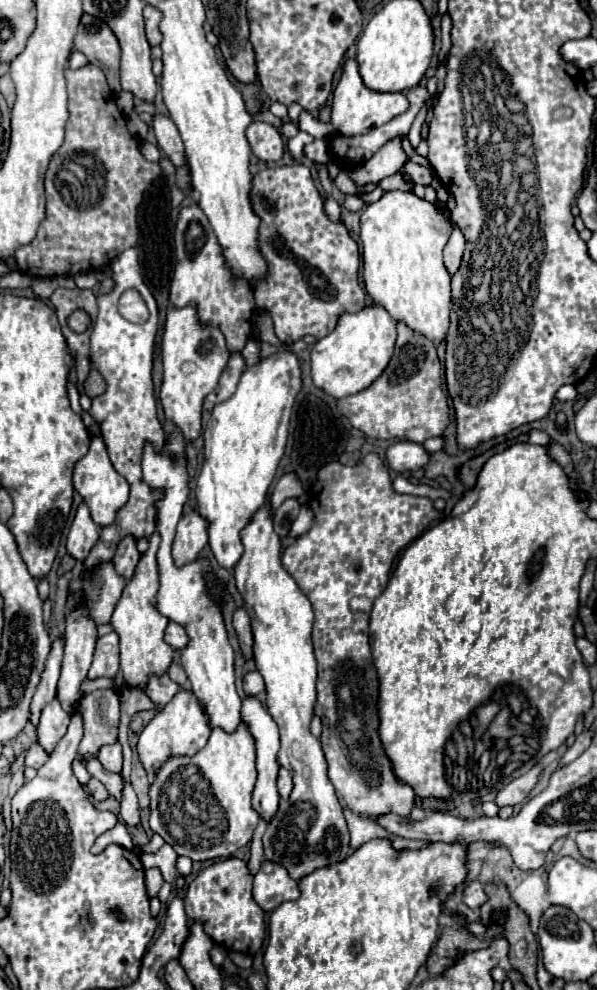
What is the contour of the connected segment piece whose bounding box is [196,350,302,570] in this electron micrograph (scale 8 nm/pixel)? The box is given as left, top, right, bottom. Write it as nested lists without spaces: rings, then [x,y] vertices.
[[[280,350],[268,358],[260,358],[258,364],[248,366],[238,382],[236,392],[222,404],[216,404],[212,410],[212,418],[204,428],[204,464],[196,480],[196,500],[198,512],[210,522],[210,548],[216,562],[222,568],[232,570],[242,556],[242,540],[240,532],[250,524],[254,512],[262,508],[268,500],[268,488],[276,476],[276,468],[284,456],[292,406],[296,402],[298,392],[302,390],[302,368],[300,360],[290,350]]]

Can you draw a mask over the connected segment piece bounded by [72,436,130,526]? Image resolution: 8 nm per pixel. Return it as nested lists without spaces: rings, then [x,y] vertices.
[[[94,436],[92,438],[92,444],[90,444],[90,450],[84,458],[80,458],[76,464],[74,464],[74,474],[72,474],[72,482],[74,482],[74,490],[78,490],[78,494],[84,498],[86,506],[90,508],[90,514],[92,514],[92,520],[98,524],[98,526],[108,526],[114,522],[114,516],[116,512],[126,504],[128,500],[128,482],[114,470],[110,458],[108,458],[108,452],[106,452],[106,446],[102,442],[100,436]]]

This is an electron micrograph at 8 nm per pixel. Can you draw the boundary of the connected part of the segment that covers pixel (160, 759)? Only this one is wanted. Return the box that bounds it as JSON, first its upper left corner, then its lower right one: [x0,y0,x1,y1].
[138,688,210,774]

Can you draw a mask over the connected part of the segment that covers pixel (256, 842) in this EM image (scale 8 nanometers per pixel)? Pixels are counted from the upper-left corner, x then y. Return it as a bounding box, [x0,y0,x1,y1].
[248,820,266,876]

